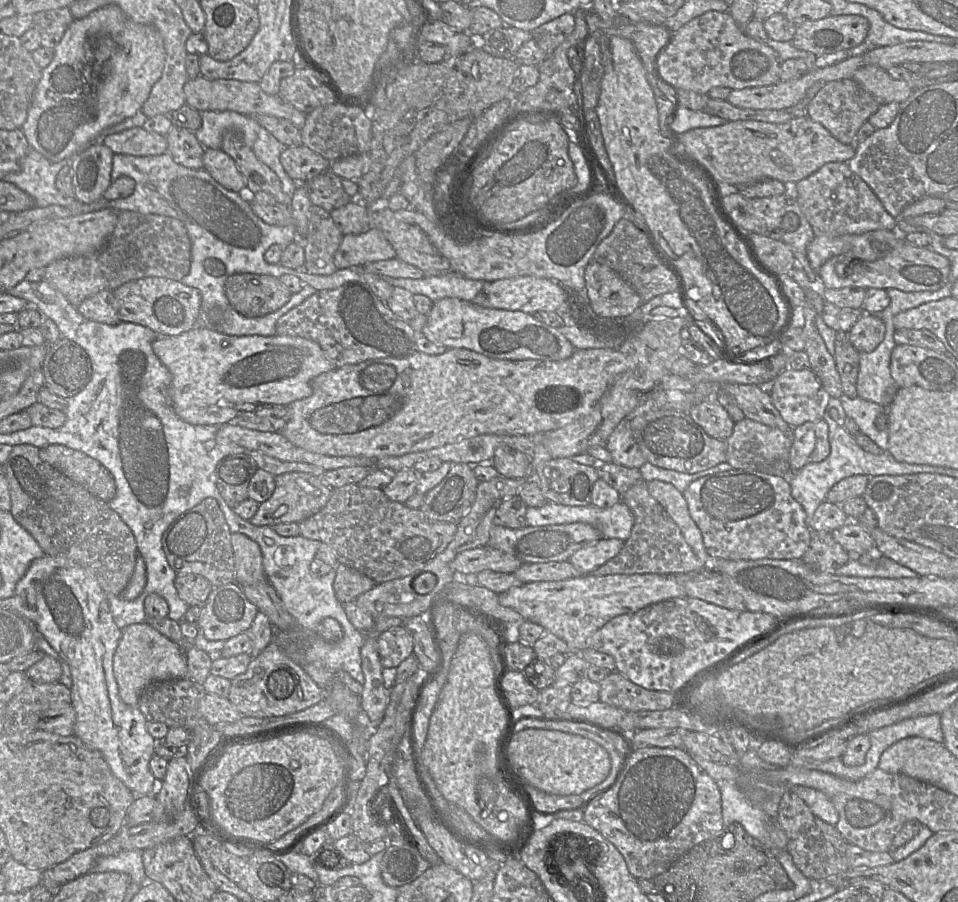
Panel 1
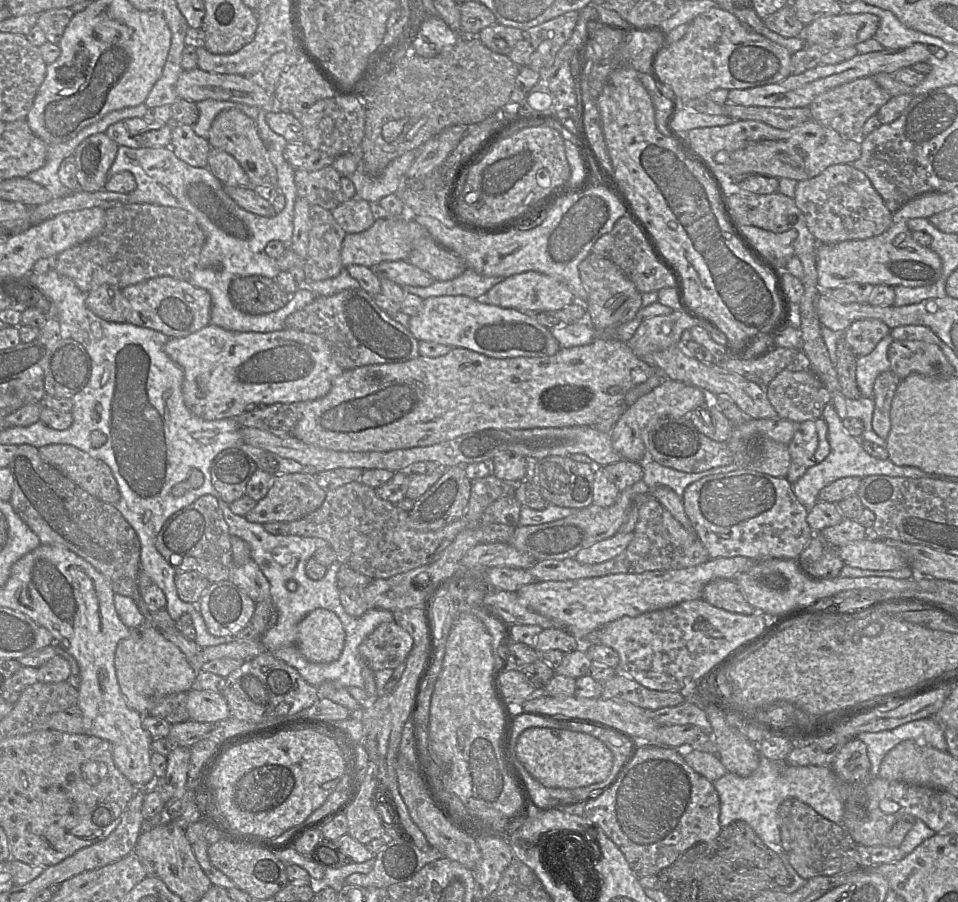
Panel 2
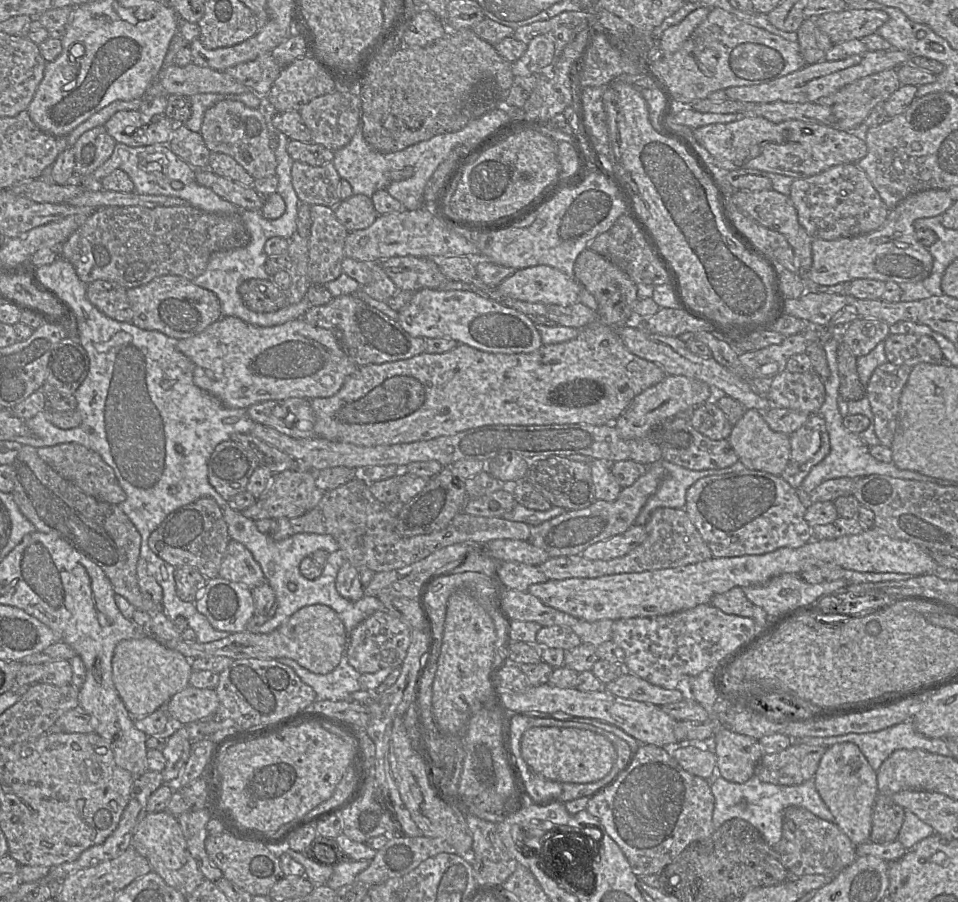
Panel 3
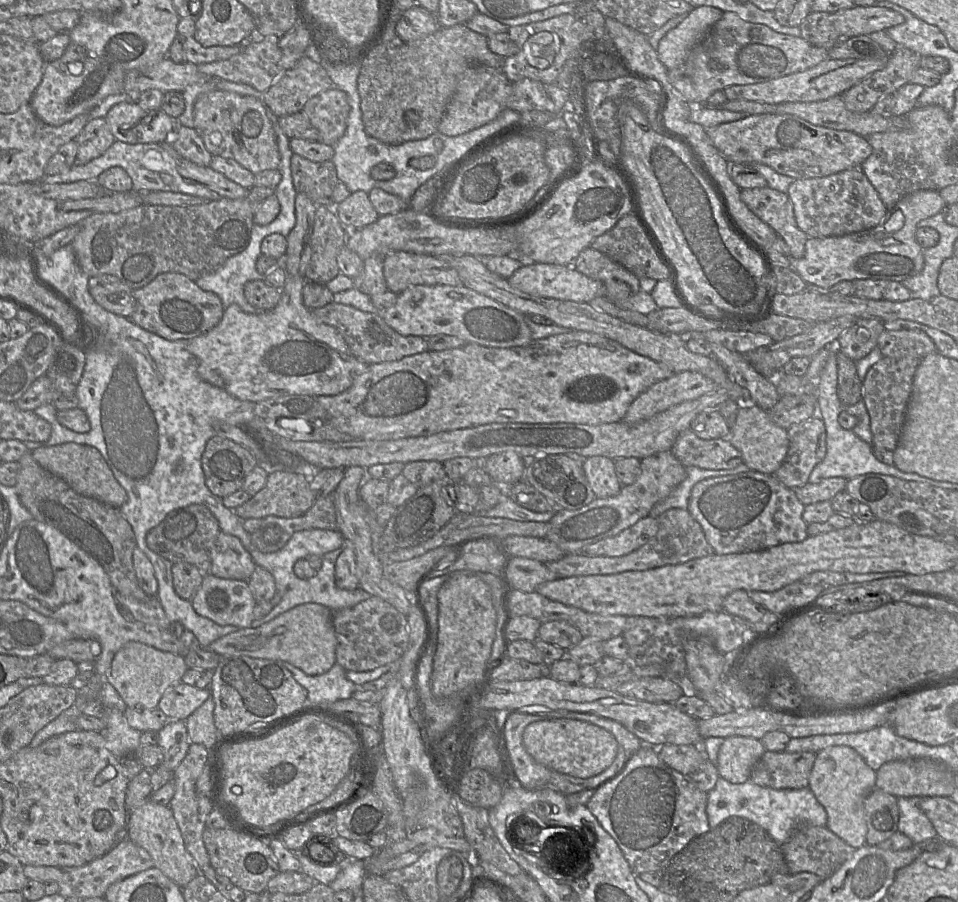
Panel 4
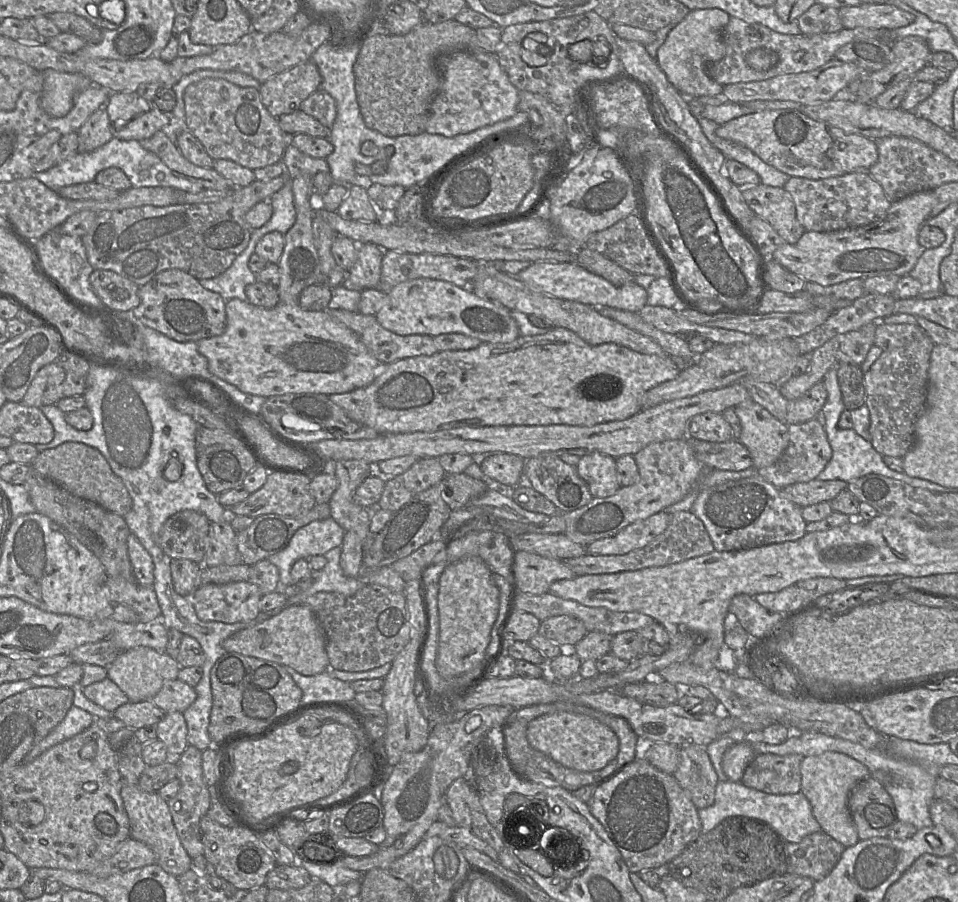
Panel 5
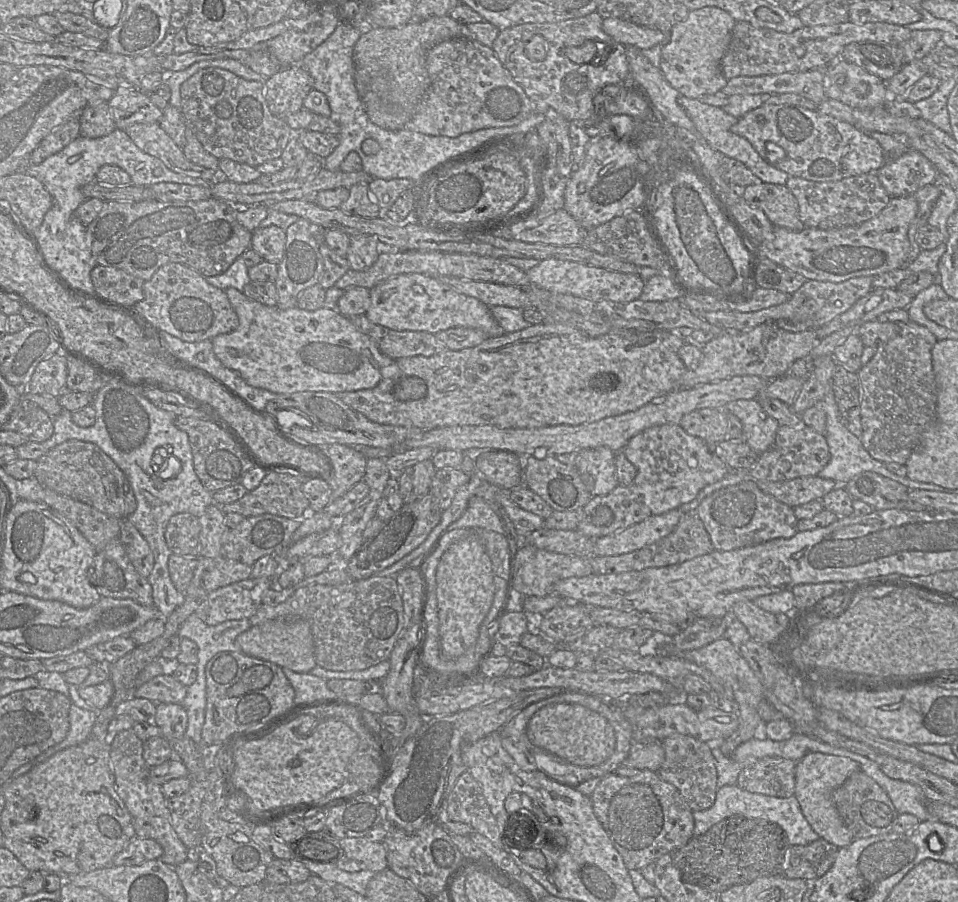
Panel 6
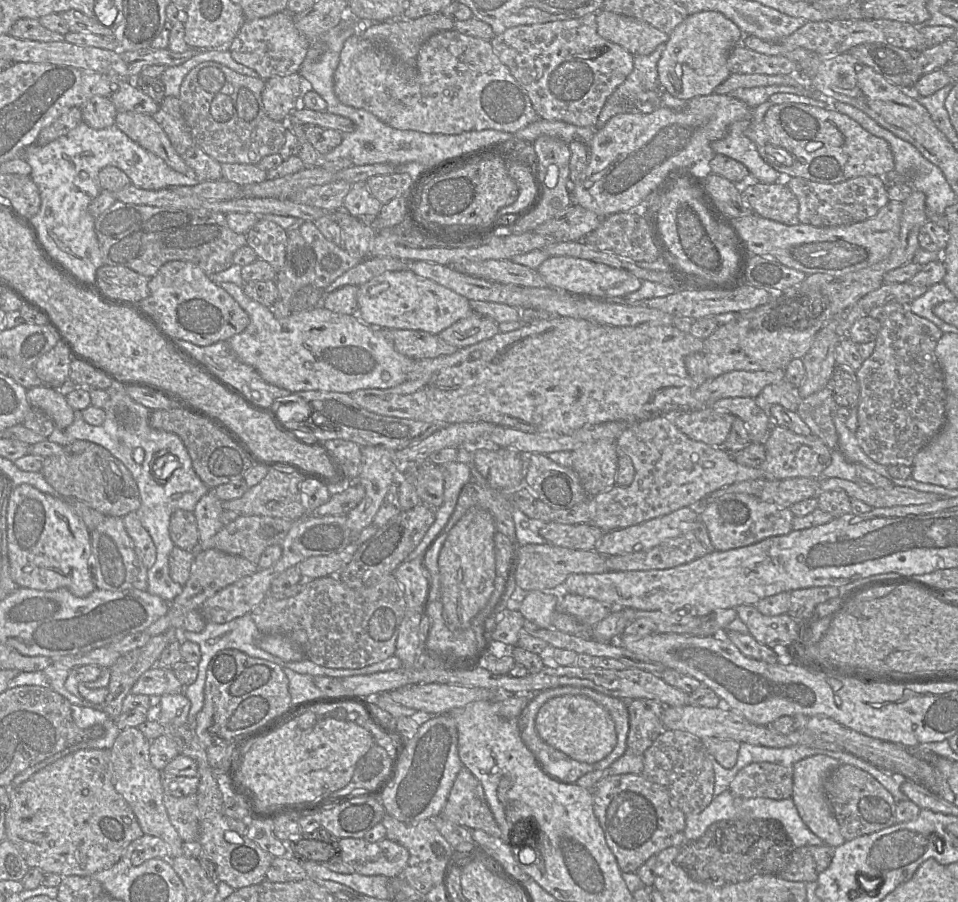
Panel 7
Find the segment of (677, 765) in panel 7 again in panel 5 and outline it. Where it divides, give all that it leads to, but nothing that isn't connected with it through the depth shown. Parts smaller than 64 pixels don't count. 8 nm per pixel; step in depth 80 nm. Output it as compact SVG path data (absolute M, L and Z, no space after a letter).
M679 746L679 763L673 776L697 809L713 805L718 776L706 746Z

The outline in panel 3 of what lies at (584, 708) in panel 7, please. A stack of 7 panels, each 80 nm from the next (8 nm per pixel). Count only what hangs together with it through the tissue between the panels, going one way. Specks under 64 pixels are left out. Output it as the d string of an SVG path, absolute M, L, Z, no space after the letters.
M535 726L521 738L521 754L525 762L539 775L553 781L590 783L604 778L612 769L617 753L605 736L572 727Z

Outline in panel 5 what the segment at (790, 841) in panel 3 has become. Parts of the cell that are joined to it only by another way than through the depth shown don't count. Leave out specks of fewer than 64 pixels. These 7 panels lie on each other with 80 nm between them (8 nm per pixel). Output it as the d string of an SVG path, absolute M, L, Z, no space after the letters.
M822 830L799 843L787 843L787 873L819 881L833 870L845 849Z

